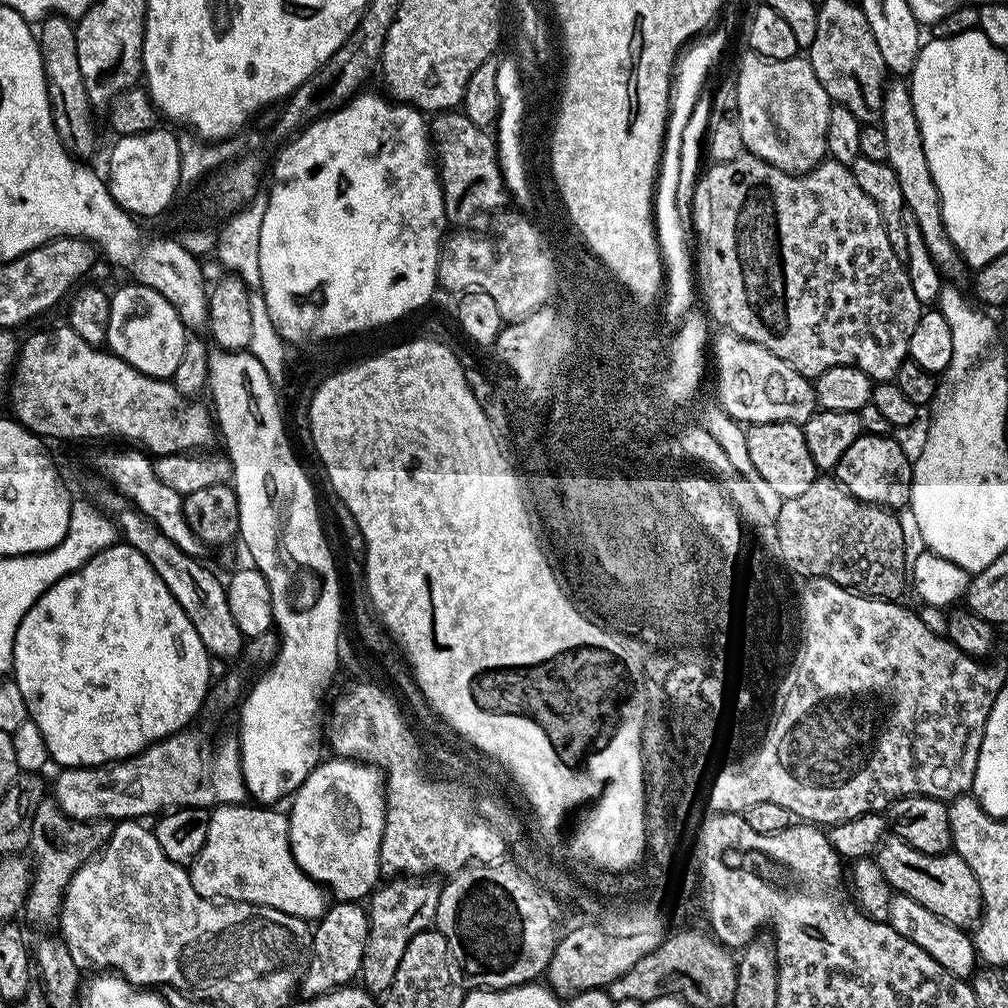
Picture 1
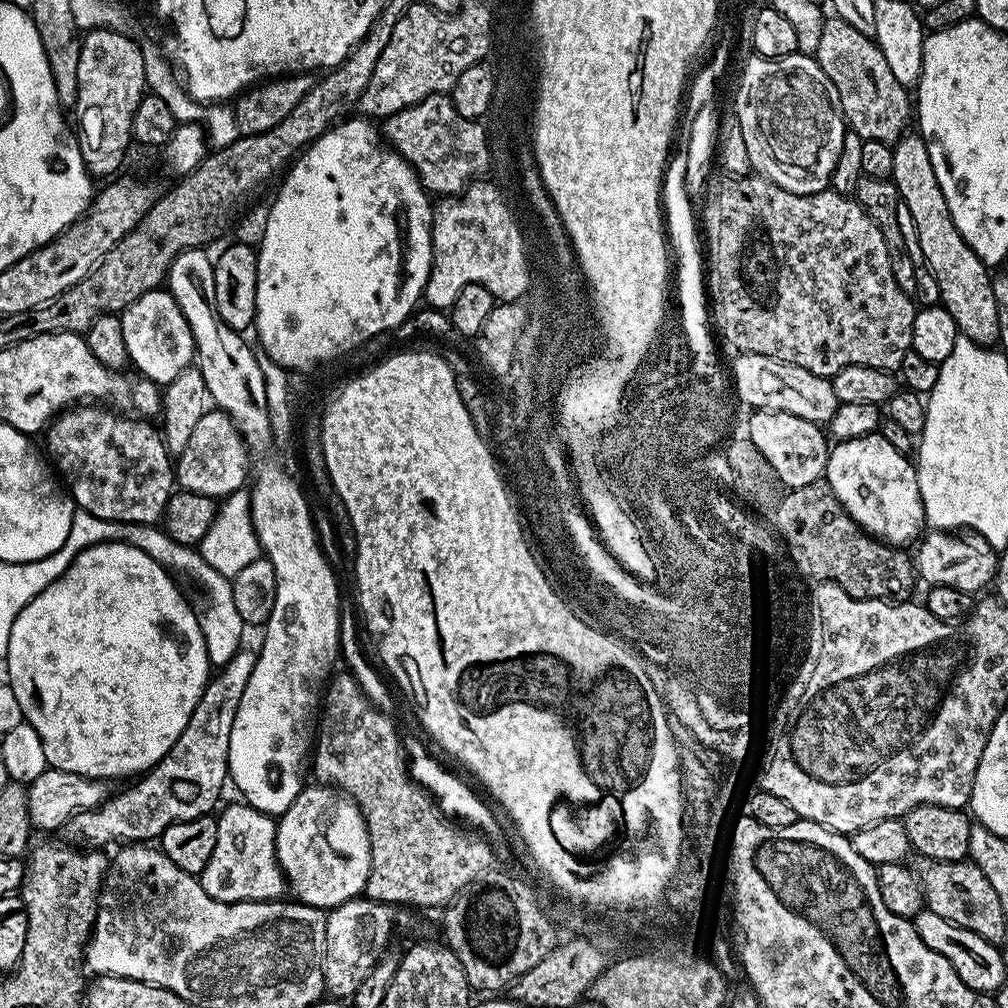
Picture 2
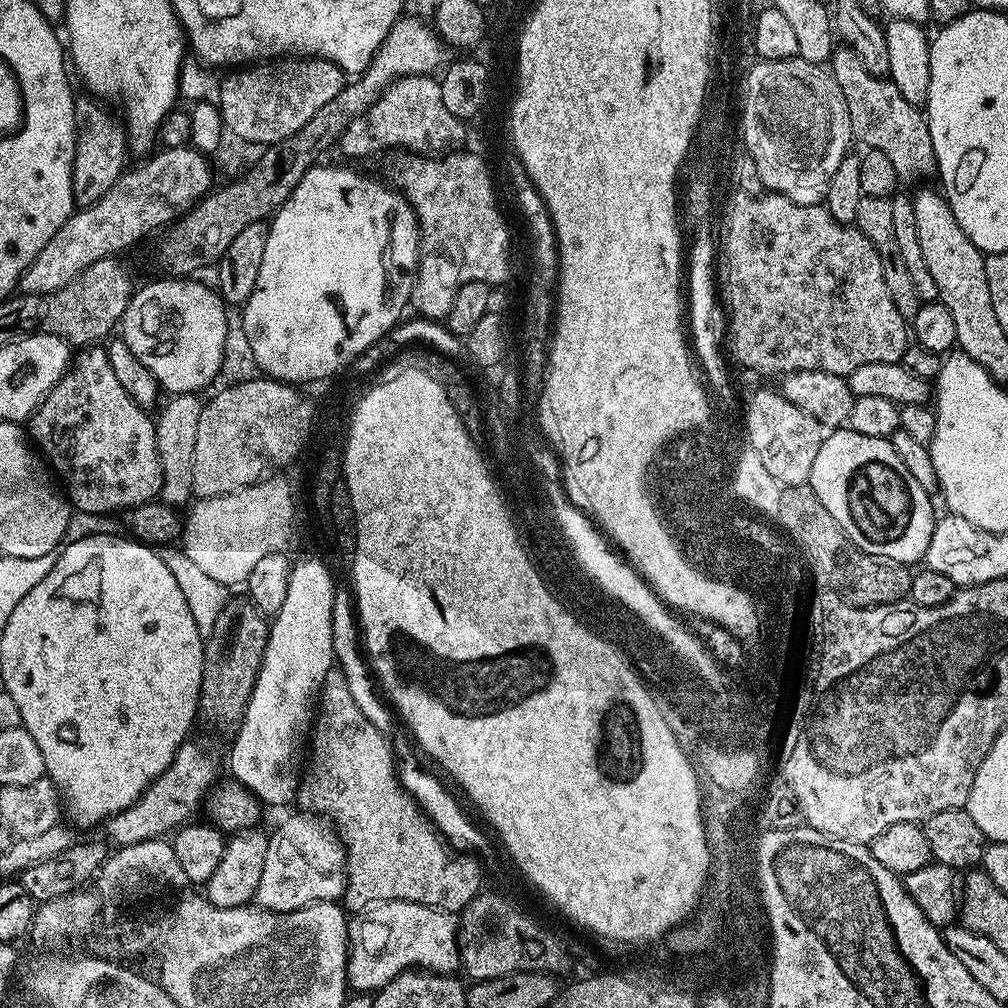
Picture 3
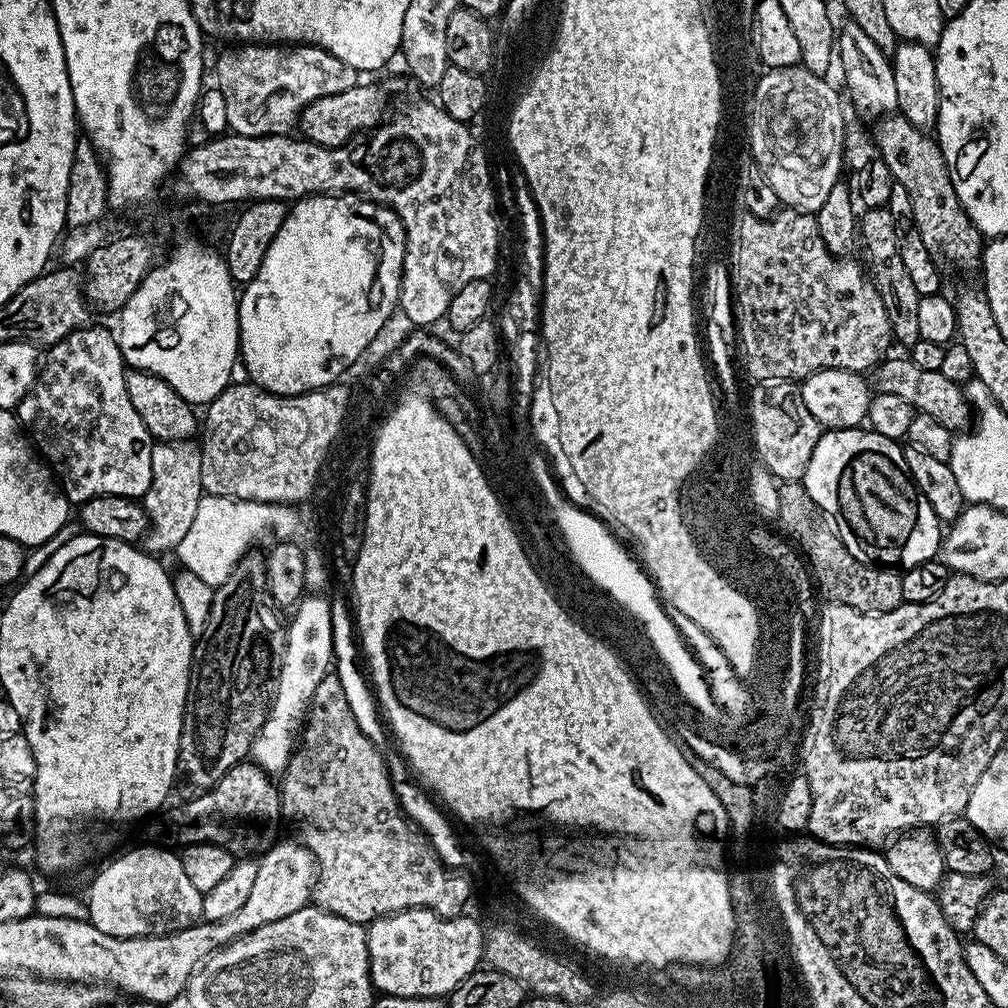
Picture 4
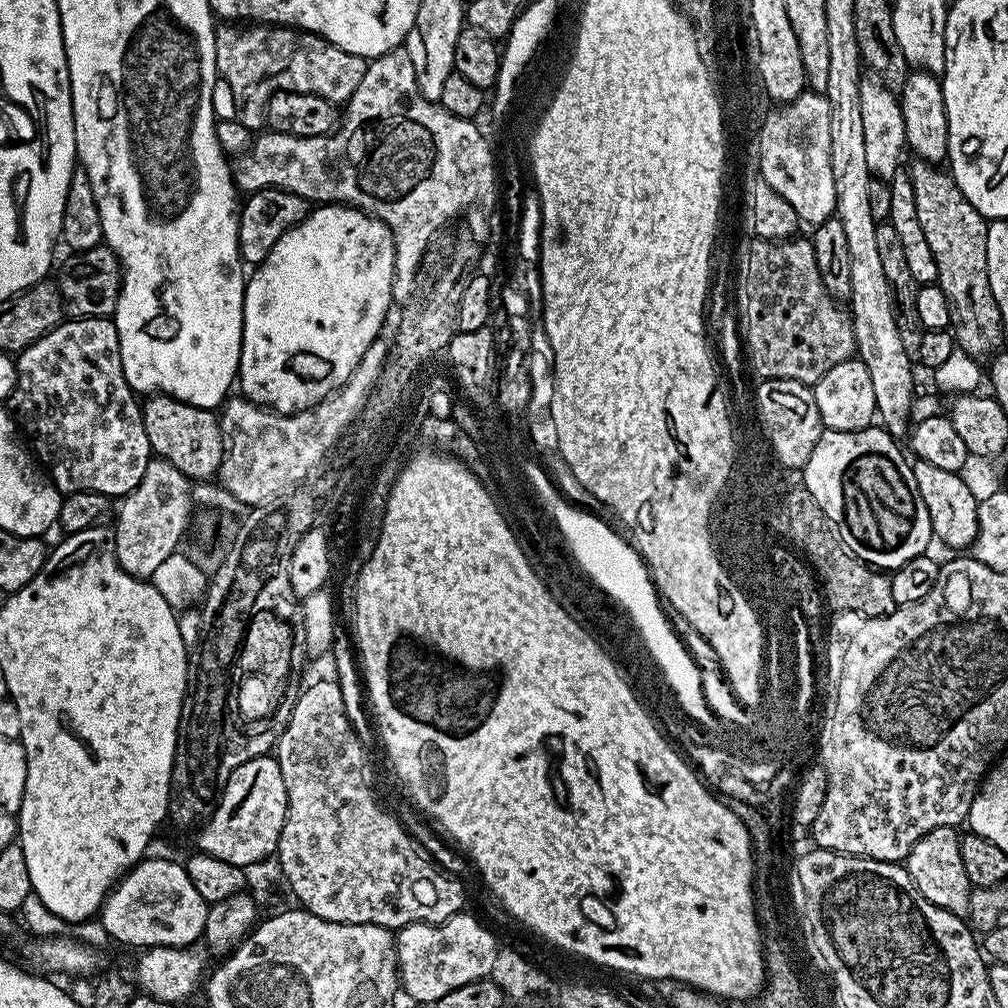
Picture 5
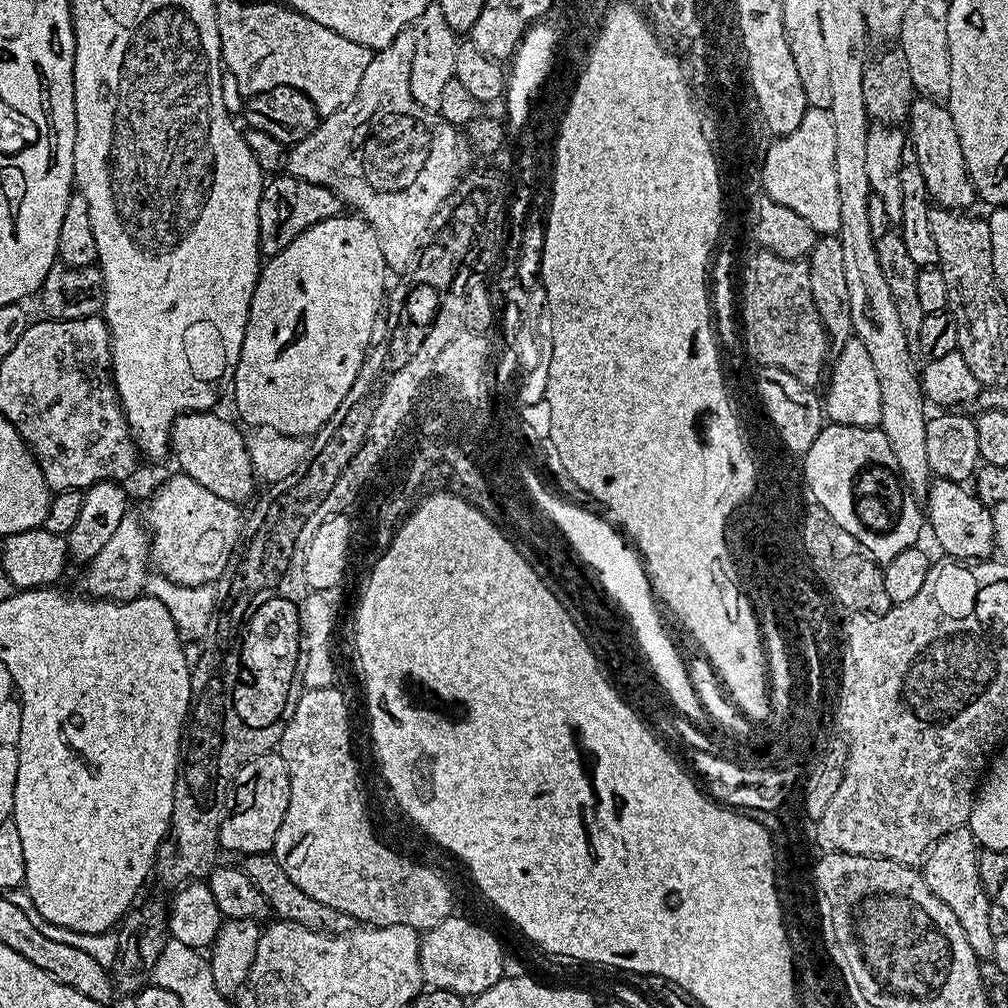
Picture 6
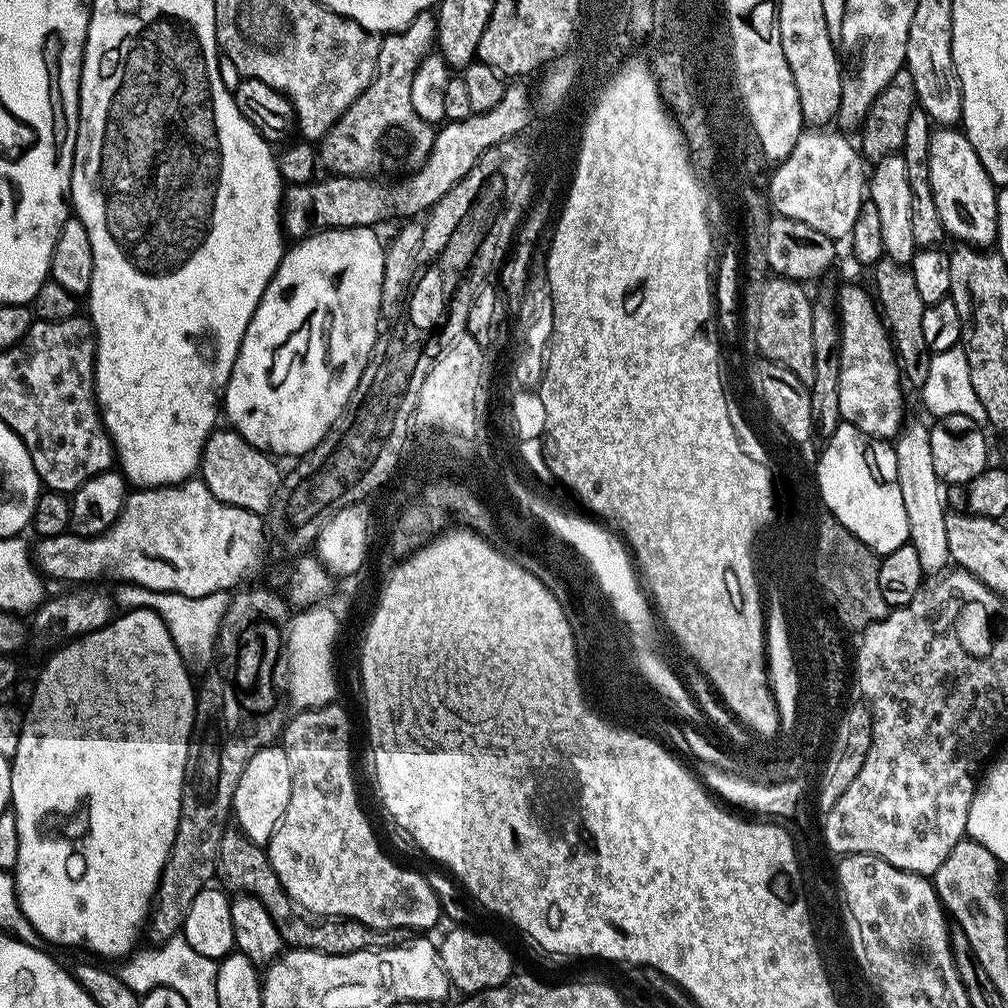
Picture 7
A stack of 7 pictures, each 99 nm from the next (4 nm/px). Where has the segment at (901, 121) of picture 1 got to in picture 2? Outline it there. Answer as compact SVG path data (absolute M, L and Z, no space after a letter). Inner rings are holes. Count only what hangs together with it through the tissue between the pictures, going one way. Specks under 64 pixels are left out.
M912 130L901 135L892 145L894 170L891 179L900 192L900 203L910 209L910 218L914 218L914 230L918 230L918 246L922 246L924 263L932 271L938 282L940 304L954 318L959 335L966 336L985 346L992 346L1000 339L1000 319L998 302L994 298L994 279L989 265L984 264L970 250L970 246L958 234L954 218L950 218L950 206L946 206L946 194L938 186L934 166L930 162L928 143L919 131Z

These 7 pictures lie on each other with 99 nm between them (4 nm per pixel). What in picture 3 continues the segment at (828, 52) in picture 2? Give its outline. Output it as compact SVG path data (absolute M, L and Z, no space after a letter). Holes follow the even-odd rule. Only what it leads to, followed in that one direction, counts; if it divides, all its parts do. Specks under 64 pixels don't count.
M847 46L833 47L830 71L848 103L853 137L861 140L865 149L882 150L882 154L890 158L901 181L920 180L936 172L936 155L934 142L930 142L928 117L917 105L902 98L891 78L867 72L862 58L858 58L856 51Z

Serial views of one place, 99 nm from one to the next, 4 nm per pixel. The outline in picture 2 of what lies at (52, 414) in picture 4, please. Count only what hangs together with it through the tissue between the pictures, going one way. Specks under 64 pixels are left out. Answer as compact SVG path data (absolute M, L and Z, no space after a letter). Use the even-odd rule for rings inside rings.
M73 406L60 413L49 423L46 429L46 437L48 436L48 452L51 463L54 465L55 471L58 473L59 479L66 485L67 491L72 497L72 503L81 512L89 512L98 518L106 518L107 520L117 520L123 524L154 524L159 525L164 519L164 511L168 505L168 499L172 497L174 491L174 464L170 459L168 447L164 445L163 435L159 431L156 432L151 428L151 423L145 422L140 418L133 418L128 414L121 414L119 411L113 410L108 406Z

